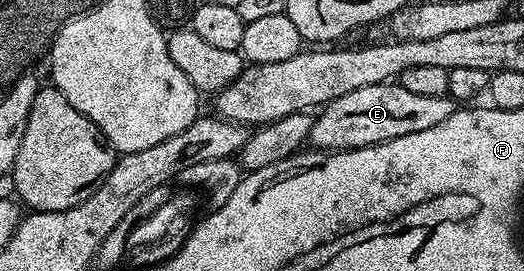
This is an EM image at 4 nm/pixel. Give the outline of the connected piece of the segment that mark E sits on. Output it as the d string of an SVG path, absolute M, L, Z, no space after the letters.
M397 81L381 85L365 85L365 89L353 89L353 93L345 93L345 97L337 97L337 101L328 103L318 112L317 118L311 124L309 143L312 148L320 151L348 151L361 149L369 145L377 145L389 141L393 137L405 137L405 133L421 133L421 129L433 129L433 125L441 125L457 109L456 100L450 95L425 97L418 93L409 93Z

